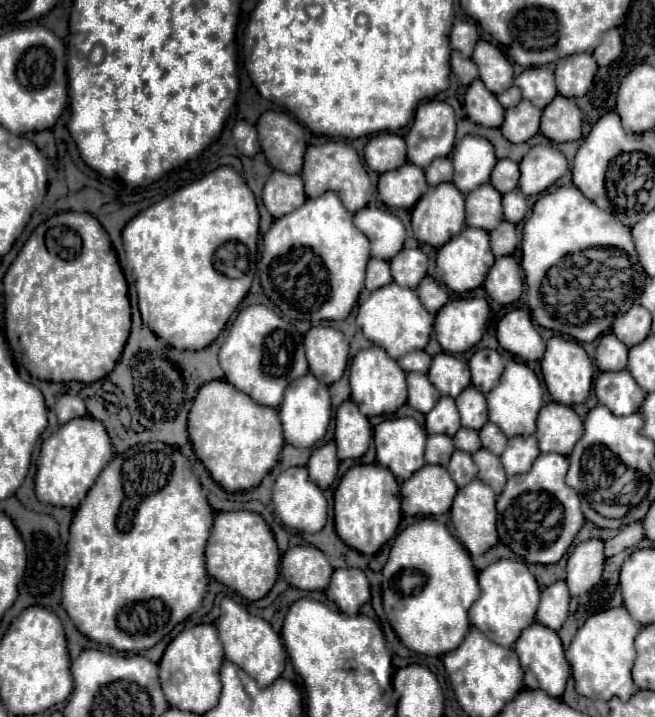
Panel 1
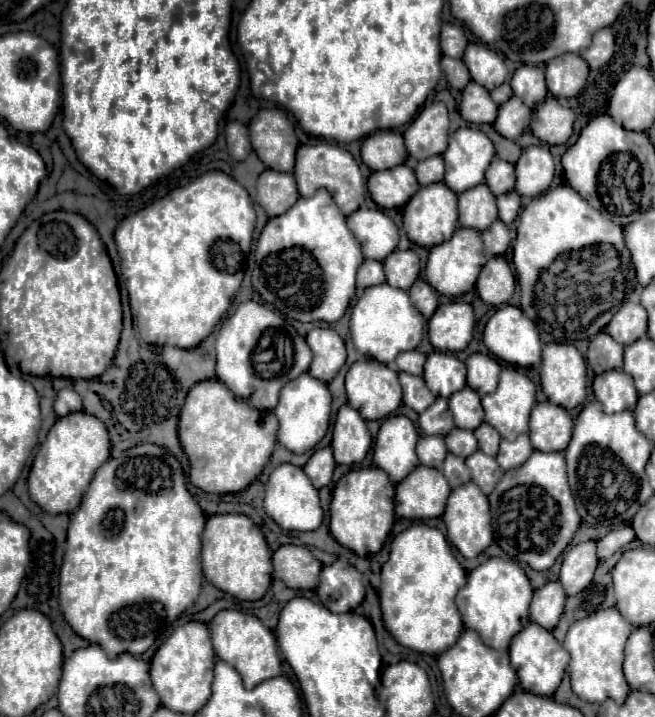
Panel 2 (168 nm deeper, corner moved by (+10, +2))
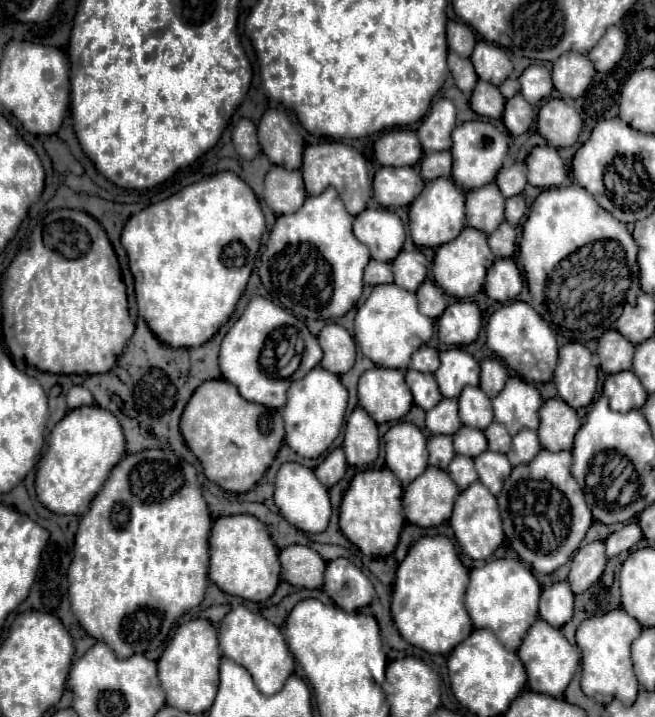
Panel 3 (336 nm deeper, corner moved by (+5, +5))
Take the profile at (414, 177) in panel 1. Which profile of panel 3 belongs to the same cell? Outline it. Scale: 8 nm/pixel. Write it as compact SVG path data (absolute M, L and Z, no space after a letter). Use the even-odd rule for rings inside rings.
M381 167L373 179L375 201L383 207L411 205L425 181L415 167Z

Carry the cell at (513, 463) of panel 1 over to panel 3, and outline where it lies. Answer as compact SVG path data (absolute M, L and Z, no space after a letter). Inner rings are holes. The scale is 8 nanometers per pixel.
M525 429L525 431L521 431L519 435L513 437L513 447L507 453L507 459L513 467L517 467L521 463L529 463L537 455L537 451L541 451L537 431Z

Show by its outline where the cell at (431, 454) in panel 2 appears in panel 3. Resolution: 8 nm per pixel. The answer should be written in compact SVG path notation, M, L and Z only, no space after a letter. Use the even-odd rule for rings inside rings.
M433 435L427 443L427 449L429 449L429 465L433 467L447 469L447 465L455 457L453 441L449 435Z

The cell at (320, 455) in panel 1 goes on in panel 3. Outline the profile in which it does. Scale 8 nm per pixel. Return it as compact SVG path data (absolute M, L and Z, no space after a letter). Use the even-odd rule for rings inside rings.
M333 449L317 467L315 467L315 475L321 481L321 485L325 487L333 487L347 469L347 461L345 461L345 453L343 449Z

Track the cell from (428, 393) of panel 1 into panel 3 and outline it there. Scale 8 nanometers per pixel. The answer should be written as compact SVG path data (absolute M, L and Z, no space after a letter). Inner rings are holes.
M407 369L407 385L413 393L415 405L419 405L425 411L433 409L443 399L443 395L439 393L435 377L429 373L419 373L413 369Z

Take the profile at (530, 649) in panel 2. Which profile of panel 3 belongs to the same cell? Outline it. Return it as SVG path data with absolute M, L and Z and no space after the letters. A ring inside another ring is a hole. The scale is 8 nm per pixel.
M537 619L537 623L533 623L533 627L527 631L517 655L521 663L525 663L525 671L529 675L527 679L529 687L537 693L545 693L553 697L563 697L565 687L573 679L577 665L579 665L579 649L571 645L559 629L551 627L543 619Z

